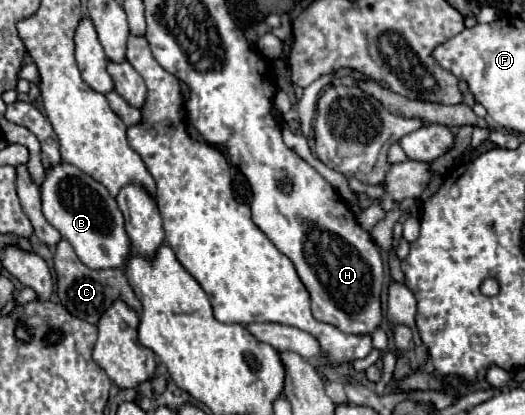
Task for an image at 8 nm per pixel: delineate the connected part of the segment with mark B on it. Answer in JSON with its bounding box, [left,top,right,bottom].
[41,162,131,270]

